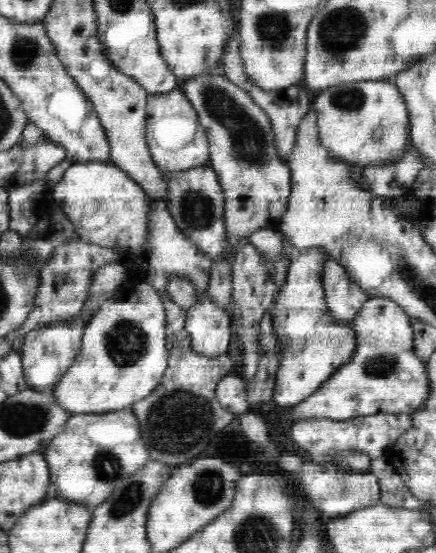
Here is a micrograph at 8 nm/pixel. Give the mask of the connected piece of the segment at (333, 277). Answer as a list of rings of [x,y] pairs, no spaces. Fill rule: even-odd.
[[[333,258],[324,262],[322,285],[327,309],[336,321],[351,322],[369,299],[366,291],[348,276],[347,269]]]

